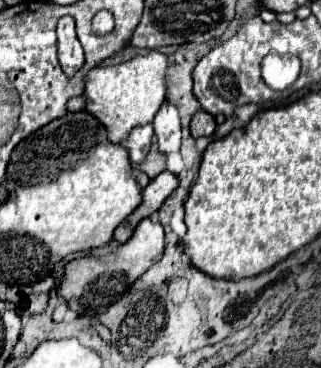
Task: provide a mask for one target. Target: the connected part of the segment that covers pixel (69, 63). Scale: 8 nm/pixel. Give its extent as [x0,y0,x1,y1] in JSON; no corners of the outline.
[56,16,84,77]

